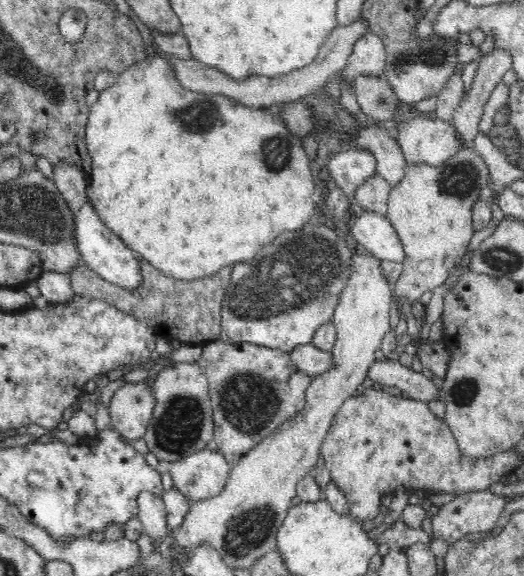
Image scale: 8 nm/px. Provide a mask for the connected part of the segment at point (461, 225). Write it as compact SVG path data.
M462 148L444 165L432 167L425 163L406 166L403 178L389 191L386 219L402 242L403 268L393 295L401 295L406 308L426 291L445 283L453 260L462 259L475 232L472 206L480 197L482 185L488 185L488 167L474 148Z

